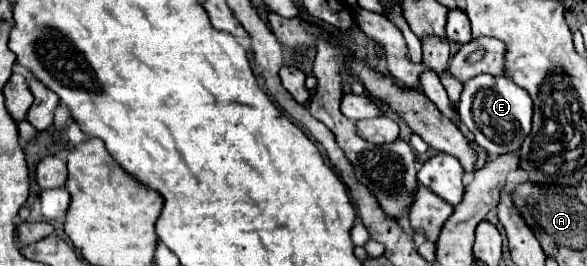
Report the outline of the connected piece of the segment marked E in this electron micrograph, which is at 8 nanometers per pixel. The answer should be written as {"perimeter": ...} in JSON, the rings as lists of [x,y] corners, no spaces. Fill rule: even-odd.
{"perimeter":[[[478,75],[464,83],[464,91],[458,101],[458,115],[468,131],[474,133],[474,139],[488,149],[488,155],[502,155],[518,151],[522,139],[530,133],[532,99],[510,77]]]}

